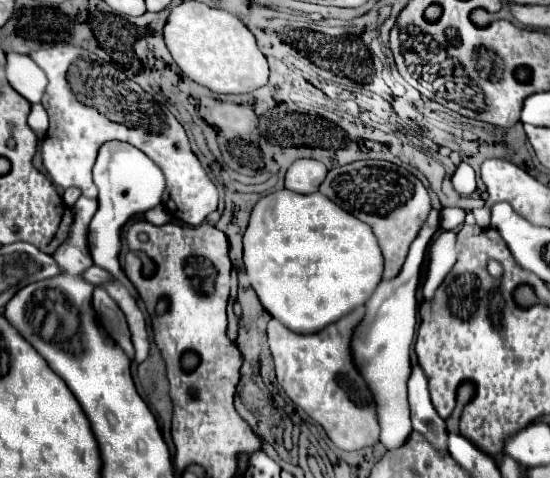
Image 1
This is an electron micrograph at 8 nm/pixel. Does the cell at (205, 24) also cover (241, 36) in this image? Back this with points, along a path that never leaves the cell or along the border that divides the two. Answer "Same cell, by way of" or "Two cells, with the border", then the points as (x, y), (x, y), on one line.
Same cell, by way of (223, 32)

